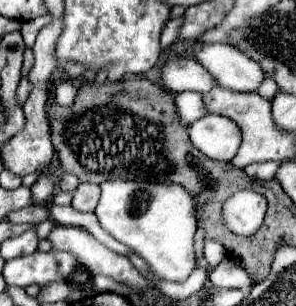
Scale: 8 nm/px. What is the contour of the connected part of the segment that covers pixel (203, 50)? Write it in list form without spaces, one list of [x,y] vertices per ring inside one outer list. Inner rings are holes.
[[[195,43],[193,49],[195,49],[195,59],[225,89],[251,93],[251,91],[257,91],[261,81],[265,79],[261,65],[231,45]]]

